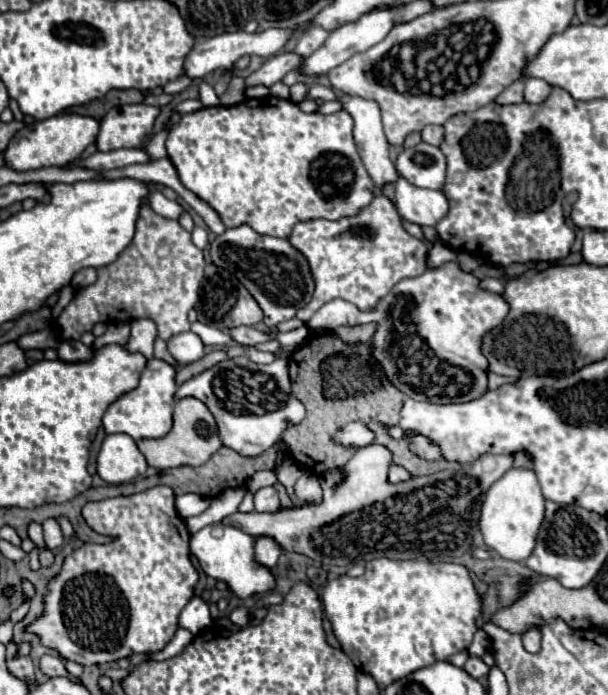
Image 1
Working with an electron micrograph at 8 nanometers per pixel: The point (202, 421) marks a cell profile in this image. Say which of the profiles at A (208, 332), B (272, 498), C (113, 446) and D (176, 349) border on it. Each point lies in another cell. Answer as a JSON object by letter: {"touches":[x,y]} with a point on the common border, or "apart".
{"A":"apart","B":"apart","C":{"touches":[141,452]},"D":"apart"}

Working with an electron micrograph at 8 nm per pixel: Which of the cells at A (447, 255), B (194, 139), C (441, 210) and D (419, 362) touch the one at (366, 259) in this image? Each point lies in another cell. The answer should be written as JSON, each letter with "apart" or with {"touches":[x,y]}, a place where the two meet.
{"A":{"touches":[426,257]},"B":{"touches":[332,219]},"C":{"touches":[397,210]},"D":{"touches":[356,304]}}

